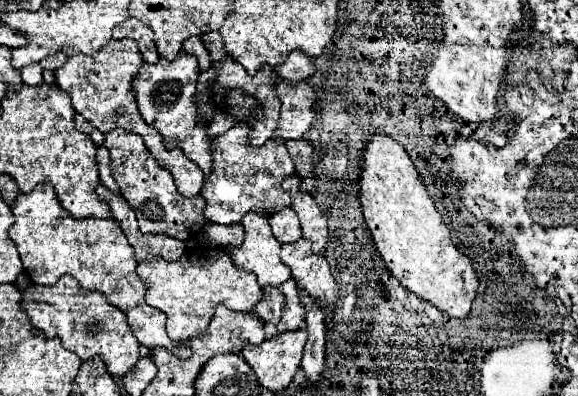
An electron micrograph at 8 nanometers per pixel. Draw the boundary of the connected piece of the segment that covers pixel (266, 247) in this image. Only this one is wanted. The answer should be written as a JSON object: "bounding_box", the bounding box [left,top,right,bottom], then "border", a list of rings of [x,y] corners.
{"bounding_box":[229,213,291,287],"border":[[[247,213],[241,223],[245,227],[245,241],[241,247],[229,249],[233,263],[239,269],[255,273],[261,287],[285,283],[291,271],[279,259],[281,243],[273,237],[267,217]]]}

